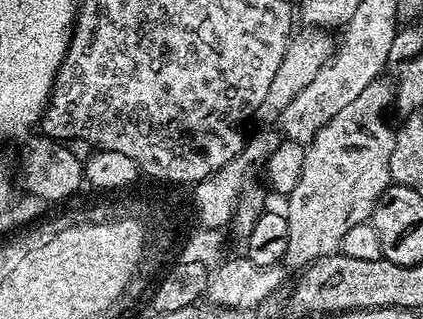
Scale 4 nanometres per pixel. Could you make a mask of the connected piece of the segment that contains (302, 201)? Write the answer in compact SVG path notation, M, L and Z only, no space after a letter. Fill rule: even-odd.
M382 77L371 81L359 97L349 104L315 137L305 148L305 160L302 172L299 173L298 184L287 196L289 204L283 207L287 217L287 229L291 229L291 237L287 237L287 253L283 260L286 268L300 269L319 257L338 254L341 250L343 236L354 225L370 222L375 205L381 194L391 186L389 166L391 165L391 149L395 149L395 131L385 124L385 110L395 103L395 87L388 78Z

